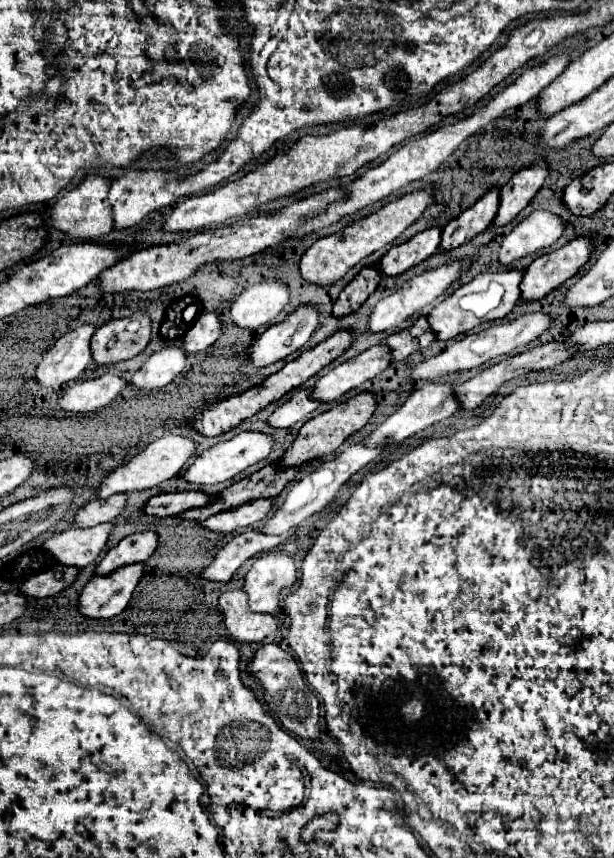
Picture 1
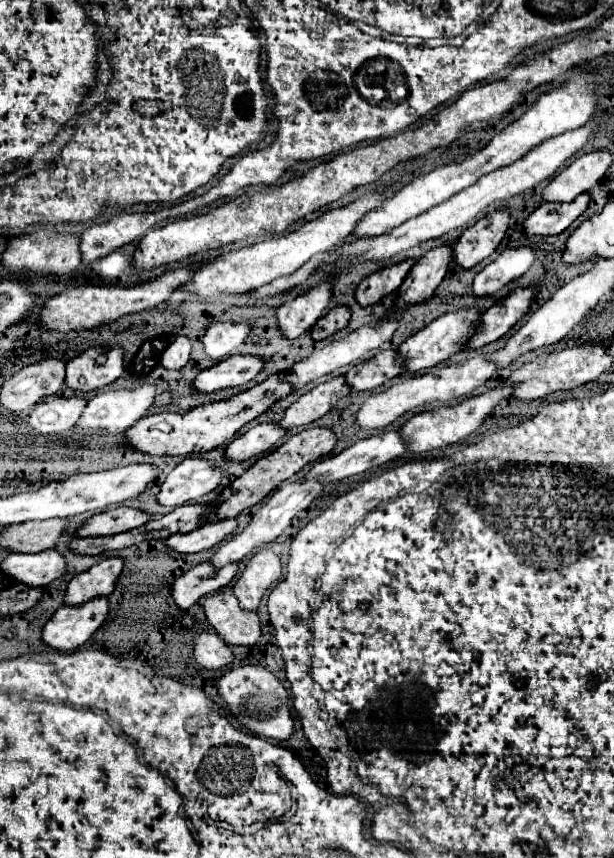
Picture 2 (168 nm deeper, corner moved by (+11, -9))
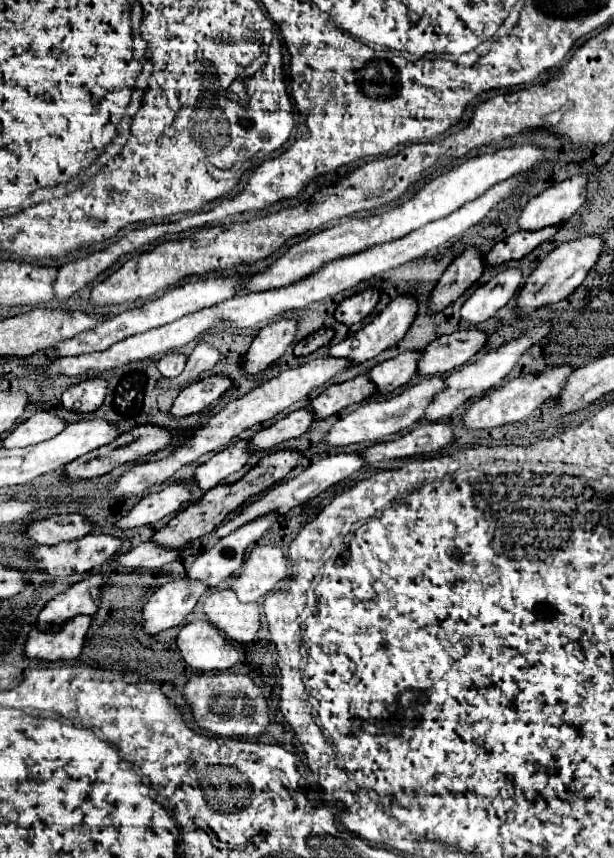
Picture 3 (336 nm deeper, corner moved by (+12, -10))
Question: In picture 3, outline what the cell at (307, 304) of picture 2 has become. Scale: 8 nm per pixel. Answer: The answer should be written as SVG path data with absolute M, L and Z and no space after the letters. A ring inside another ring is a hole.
M290 318L290 320L274 320L266 324L264 328L260 328L248 354L244 356L244 362L242 362L244 370L248 374L256 374L268 368L268 364L276 362L286 352L286 348L292 344L298 332L298 326L300 322Z

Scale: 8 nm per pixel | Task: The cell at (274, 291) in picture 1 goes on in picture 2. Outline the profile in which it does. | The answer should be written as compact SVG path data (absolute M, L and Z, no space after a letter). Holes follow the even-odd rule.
M215 323L207 329L207 333L201 339L203 349L215 361L227 359L247 339L249 331L251 329L247 323L235 323L235 325L233 323Z

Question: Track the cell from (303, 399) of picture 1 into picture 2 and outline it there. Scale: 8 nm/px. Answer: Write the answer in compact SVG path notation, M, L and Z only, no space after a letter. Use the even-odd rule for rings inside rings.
M259 423L225 447L225 459L241 463L251 457L269 453L285 437L285 433L287 431L281 429L279 423Z

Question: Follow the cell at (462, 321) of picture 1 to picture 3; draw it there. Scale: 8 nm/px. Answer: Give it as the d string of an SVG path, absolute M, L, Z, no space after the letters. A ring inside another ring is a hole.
M406 350L400 352L396 358L390 358L386 362L376 364L368 376L372 378L372 382L378 386L378 392L392 392L398 386L408 384L418 372L416 372L416 364L422 358L424 350Z

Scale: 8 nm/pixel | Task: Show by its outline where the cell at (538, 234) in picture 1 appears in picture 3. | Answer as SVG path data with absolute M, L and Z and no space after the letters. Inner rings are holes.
M506 268L468 296L464 302L460 316L470 324L480 324L494 316L502 306L508 304L512 296L516 296L522 284L522 270L520 268Z

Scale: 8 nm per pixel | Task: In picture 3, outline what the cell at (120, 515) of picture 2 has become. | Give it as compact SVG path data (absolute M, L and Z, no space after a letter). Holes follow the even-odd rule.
M62 514L48 520L32 522L26 532L38 544L58 544L66 540L80 540L86 534L92 534L94 524L82 514Z

